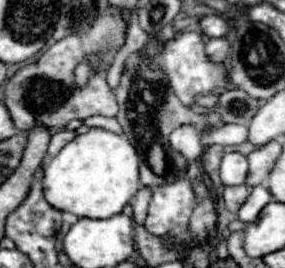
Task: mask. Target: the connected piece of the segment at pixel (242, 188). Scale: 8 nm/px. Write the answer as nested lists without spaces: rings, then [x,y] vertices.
[[[245,183],[237,185],[237,187],[225,187],[225,191],[223,191],[223,203],[227,205],[229,211],[237,213],[239,207],[243,205],[243,201],[247,201],[247,197],[249,197],[251,191],[253,191],[253,187],[249,187]]]

